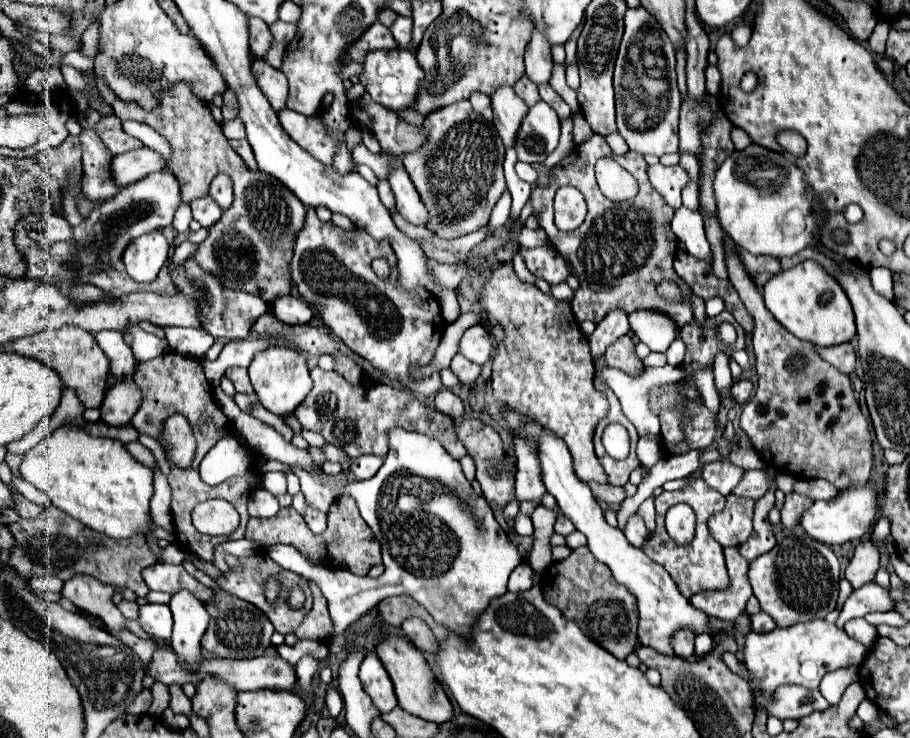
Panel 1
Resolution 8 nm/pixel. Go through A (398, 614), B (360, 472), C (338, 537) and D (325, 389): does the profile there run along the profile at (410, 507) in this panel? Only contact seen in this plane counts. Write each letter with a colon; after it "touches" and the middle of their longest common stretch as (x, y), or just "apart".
A: touches (413, 599)
B: touches (375, 472)
C: touches (314, 561)
D: touches (403, 429)

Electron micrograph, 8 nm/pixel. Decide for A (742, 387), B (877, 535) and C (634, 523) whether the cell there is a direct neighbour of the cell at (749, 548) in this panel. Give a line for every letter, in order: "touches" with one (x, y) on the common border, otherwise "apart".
A: apart
B: apart
C: apart

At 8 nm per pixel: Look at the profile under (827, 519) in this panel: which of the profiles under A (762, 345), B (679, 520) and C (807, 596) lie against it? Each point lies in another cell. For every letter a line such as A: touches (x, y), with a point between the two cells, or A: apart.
A: touches (854, 482)
B: apart
C: touches (819, 540)

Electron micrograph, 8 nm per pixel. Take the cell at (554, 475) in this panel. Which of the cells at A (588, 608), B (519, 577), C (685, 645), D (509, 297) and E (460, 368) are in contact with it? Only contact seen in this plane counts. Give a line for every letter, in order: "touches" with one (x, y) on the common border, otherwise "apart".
A: touches (623, 585)
B: apart
C: touches (676, 633)
D: touches (555, 435)
E: apart

